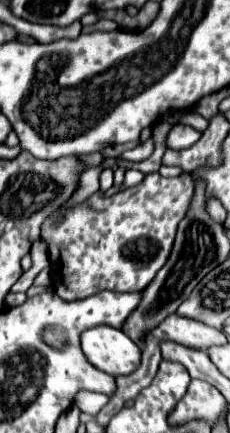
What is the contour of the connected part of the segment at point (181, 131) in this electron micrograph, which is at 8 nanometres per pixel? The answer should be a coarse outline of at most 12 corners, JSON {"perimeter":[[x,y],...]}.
{"perimeter":[[178,123],[166,137],[166,147],[188,149],[202,133]]}

